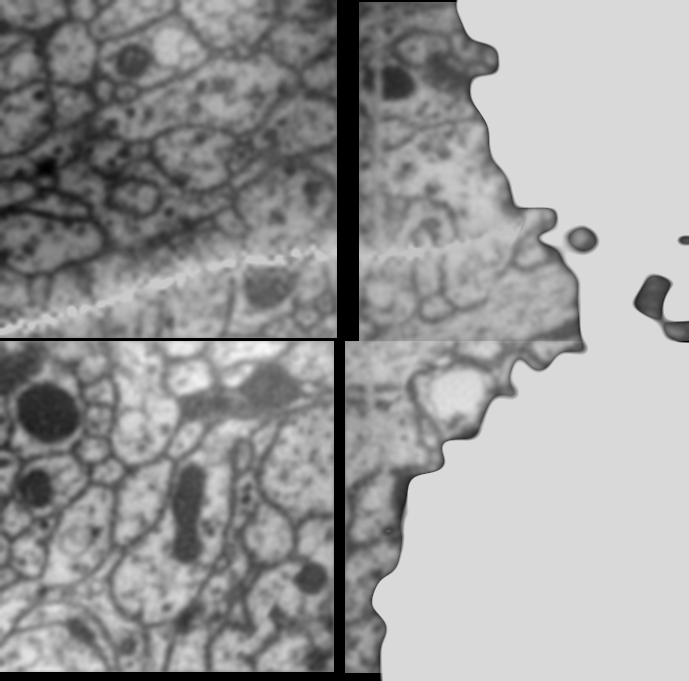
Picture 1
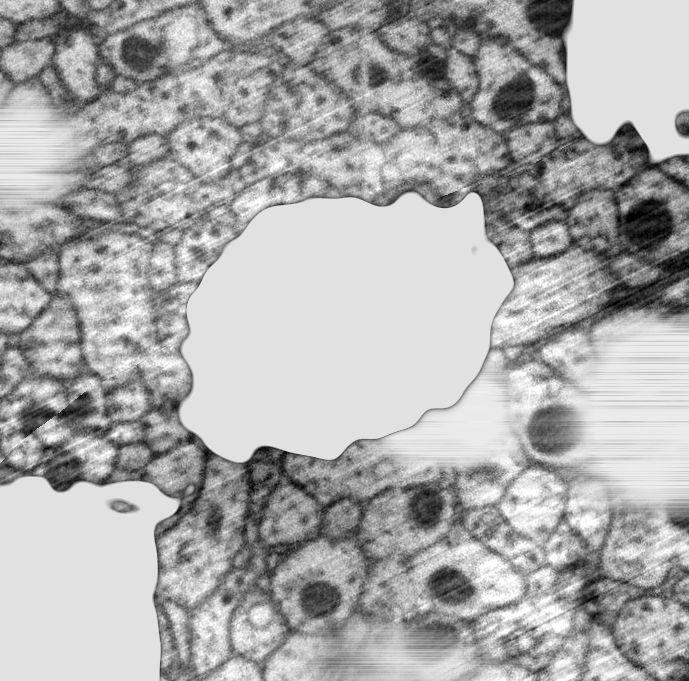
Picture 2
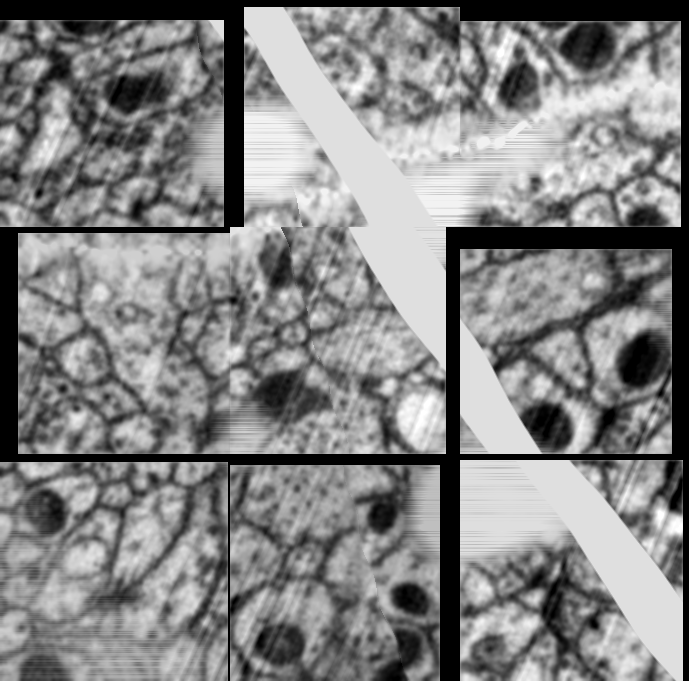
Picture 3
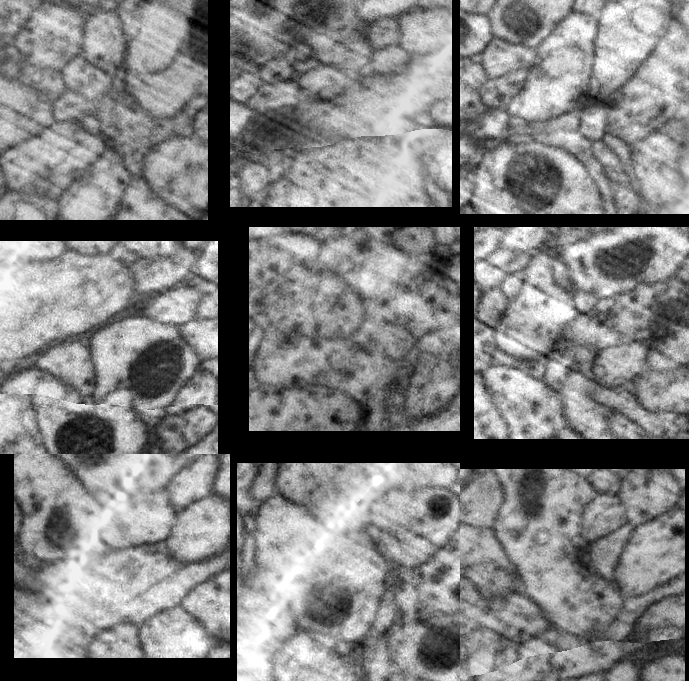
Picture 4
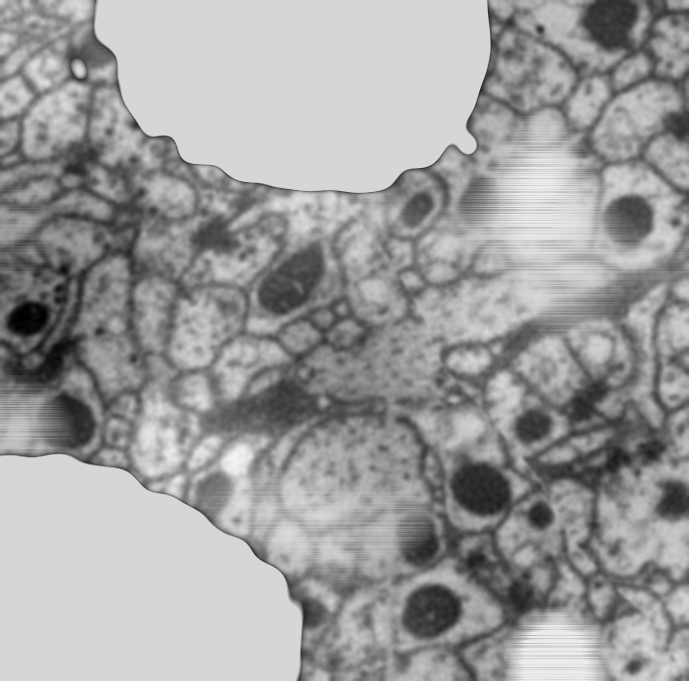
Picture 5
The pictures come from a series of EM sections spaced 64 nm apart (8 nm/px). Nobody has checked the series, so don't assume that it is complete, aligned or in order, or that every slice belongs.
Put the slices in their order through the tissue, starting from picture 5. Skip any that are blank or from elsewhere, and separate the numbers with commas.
5, 1, 2, 3, 4

